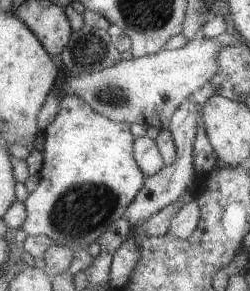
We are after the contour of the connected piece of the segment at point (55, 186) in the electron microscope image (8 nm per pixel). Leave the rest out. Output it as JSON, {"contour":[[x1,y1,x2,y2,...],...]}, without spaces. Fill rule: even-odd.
{"contour":[[63,95,55,120,41,131,43,168,37,174,37,189,25,199,27,218,21,228,29,236,49,237,61,247,73,249,98,242,114,222,124,217,127,207,141,192,147,179,135,160,135,137,130,129,131,124,115,122,96,113,77,95]]}

